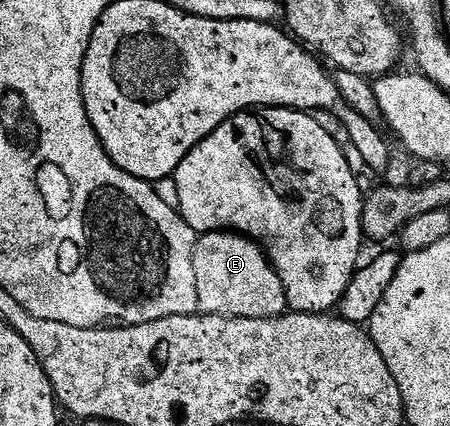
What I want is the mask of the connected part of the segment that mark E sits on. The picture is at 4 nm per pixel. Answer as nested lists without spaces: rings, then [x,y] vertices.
[[[207,231],[194,241],[192,269],[196,273],[198,311],[204,315],[232,315],[271,319],[287,314],[284,285],[265,251],[253,239],[232,231]]]

